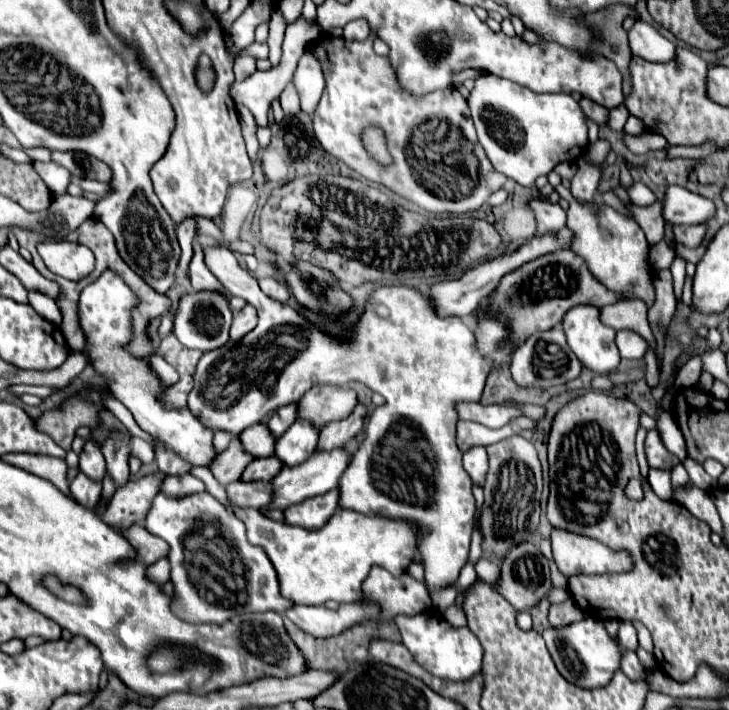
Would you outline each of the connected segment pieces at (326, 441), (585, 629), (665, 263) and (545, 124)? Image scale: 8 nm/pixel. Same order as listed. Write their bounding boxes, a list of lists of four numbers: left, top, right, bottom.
[[319,403,367,449],[543,617,637,689],[649,241,675,271],[467,75,587,187]]

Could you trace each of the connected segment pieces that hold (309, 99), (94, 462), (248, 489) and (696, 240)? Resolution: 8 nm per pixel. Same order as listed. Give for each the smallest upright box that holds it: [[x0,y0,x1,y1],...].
[[293,51,323,113],[79,439,105,481],[227,481,273,509],[673,223,707,247]]

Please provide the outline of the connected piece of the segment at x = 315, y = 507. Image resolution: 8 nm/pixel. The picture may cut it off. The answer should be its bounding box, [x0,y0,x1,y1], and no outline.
[283,489,337,529]

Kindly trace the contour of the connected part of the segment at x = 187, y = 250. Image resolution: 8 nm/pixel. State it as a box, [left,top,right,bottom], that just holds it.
[177,217,197,273]

